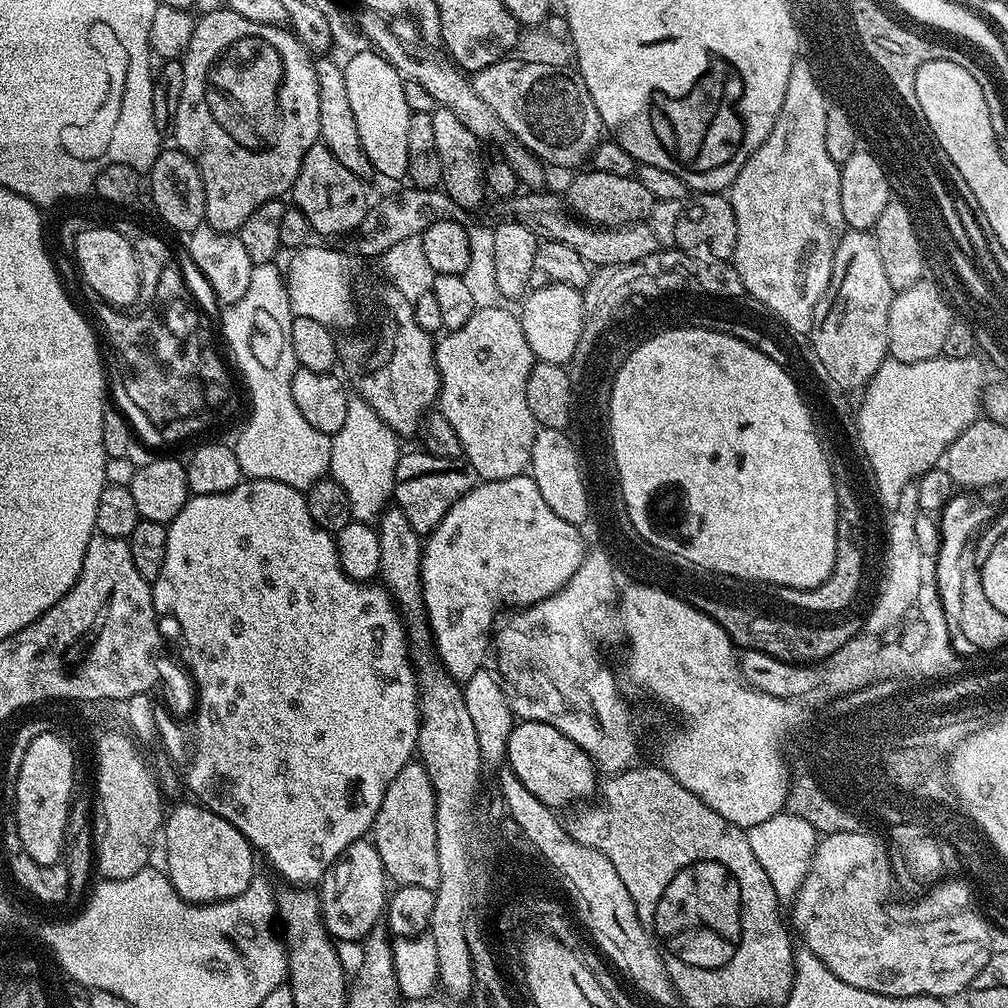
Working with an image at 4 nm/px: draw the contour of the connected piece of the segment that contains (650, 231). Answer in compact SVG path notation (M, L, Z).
M548 190L521 191L507 201L506 208L508 208L507 219L511 223L526 226L526 230L530 230L540 240L566 242L566 246L570 246L576 253L582 254L582 258L590 266L610 267L636 263L658 251L658 244L656 244L658 235L651 223L622 224L619 228L585 226L569 215L566 211L565 201L561 197L559 200L558 197L551 196Z

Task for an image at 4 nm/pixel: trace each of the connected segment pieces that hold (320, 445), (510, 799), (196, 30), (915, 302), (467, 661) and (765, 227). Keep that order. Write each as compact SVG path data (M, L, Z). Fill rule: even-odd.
M275 263L255 265L246 294L223 309L224 340L244 375L252 399L252 413L234 447L238 466L247 479L286 482L286 486L307 490L329 475L332 437L322 430L314 430L302 418L302 410L294 406L292 379L298 365L294 346L290 346L293 314L285 273L276 267Z
M504 766L500 770L498 784L504 788L502 804L511 804L512 809L508 812L515 812L515 820L519 820L523 825L519 835L523 839L528 839L526 841L531 847L541 851L546 862L556 864L560 871L565 872L572 880L572 885L568 889L580 891L582 898L589 903L589 907L592 907L591 920L587 923L586 930L592 935L591 943L598 949L599 954L616 960L620 967L632 972L637 984L640 984L645 992L651 992L652 996L656 996L664 1005L671 1005L672 1000L677 999L672 979L668 976L655 939L644 931L638 918L638 910L634 906L634 898L630 898L630 890L626 890L626 885L616 876L614 862L610 862L610 858L606 858L606 854L602 854L595 847L576 841L562 823L561 817L559 820L556 817L559 815L553 809L548 808L538 798L534 798L534 794L530 794L530 790L522 786L512 768Z
M220 6L217 12L208 12L204 17L197 19L192 26L192 37L188 49L182 57L184 77L180 99L176 102L174 123L170 129L175 147L185 152L200 171L202 186L204 187L204 218L207 227L219 232L239 233L240 227L266 202L283 197L291 193L292 183L298 178L298 170L302 170L302 158L306 158L306 150L314 146L320 139L318 126L318 82L316 81L316 65L307 48L300 43L295 32L278 24L263 24L250 22L250 18L242 18L242 14L234 14L226 6Z
M935 279L919 280L914 282L914 286L895 293L888 319L889 357L898 362L926 362L941 355L953 319L954 308L948 304Z
M521 474L505 480L485 480L471 488L450 510L442 522L427 533L420 554L420 581L424 610L432 629L434 651L453 680L463 682L481 671L490 652L492 619L499 608L519 610L550 598L578 570L584 561L585 544L580 529L566 518L558 518L542 498L531 475Z
M796 68L796 72L790 70L790 82L786 82L786 98L782 98L782 110L778 110L778 118L770 130L770 134L750 154L750 158L742 166L737 174L736 181L730 185L730 199L734 210L734 222L738 222L738 242L734 246L734 254L731 263L735 265L736 276L741 279L742 289L747 295L757 300L760 306L768 307L776 315L775 319L793 334L811 333L814 322L814 310L830 282L830 270L834 266L833 250L838 246L841 236L846 231L844 215L842 214L842 202L840 201L840 167L834 166L834 158L826 150L824 137L824 104L820 104L820 92L816 92L816 84L812 84L812 76L808 76L808 68Z

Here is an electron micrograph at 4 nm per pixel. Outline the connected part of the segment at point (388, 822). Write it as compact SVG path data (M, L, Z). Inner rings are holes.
M409 762L402 770L398 770L394 782L386 786L382 806L370 829L370 839L376 845L384 872L393 885L436 889L440 881L436 791L423 764Z

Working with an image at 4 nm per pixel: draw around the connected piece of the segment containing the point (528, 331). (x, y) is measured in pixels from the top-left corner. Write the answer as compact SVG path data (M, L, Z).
M542 286L531 289L523 297L524 305L518 308L522 322L522 334L526 334L526 342L530 346L533 357L545 364L567 365L574 348L578 346L579 335L584 324L583 291L579 288L562 286Z

